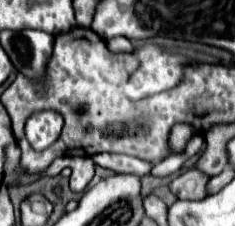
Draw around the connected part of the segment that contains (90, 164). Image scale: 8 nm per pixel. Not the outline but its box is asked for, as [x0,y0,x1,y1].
[70,157,94,191]

